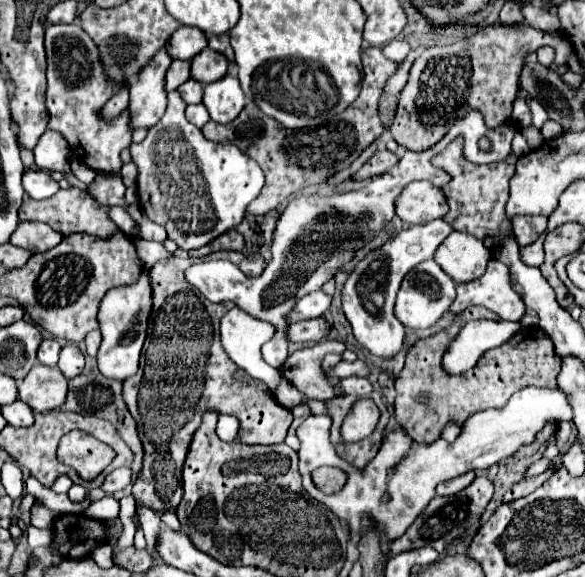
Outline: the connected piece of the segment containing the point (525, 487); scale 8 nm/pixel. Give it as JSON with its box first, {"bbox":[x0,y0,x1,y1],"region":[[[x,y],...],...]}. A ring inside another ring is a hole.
{"bbox":[504,467,556,501],"region":[[[550,467],[550,469],[546,469],[546,471],[544,471],[542,475],[538,475],[538,477],[528,477],[528,479],[524,479],[524,481],[516,483],[512,489],[506,491],[504,501],[512,501],[512,499],[518,499],[518,497],[524,497],[524,495],[532,493],[532,491],[538,489],[544,481],[548,481],[554,471],[556,471],[556,467]]]}

